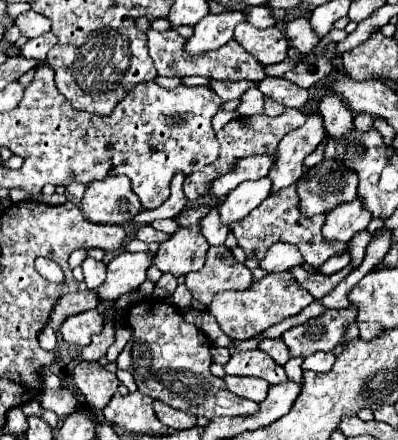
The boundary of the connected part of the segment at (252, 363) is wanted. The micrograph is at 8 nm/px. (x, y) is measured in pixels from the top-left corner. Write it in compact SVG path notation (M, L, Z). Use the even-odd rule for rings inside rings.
M252 349L252 351L234 351L230 355L230 361L224 365L226 375L250 375L250 377L260 377L266 379L268 383L276 385L280 381L286 381L284 367L280 367L268 353L262 349Z

